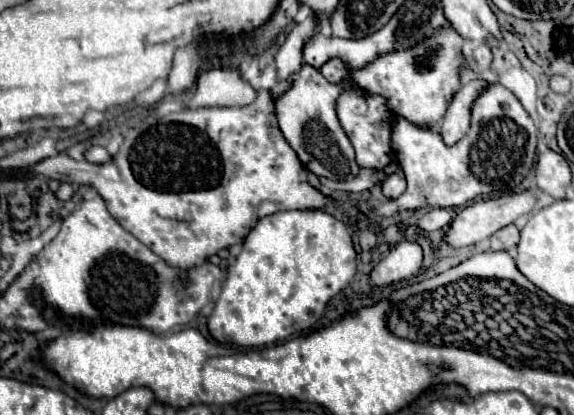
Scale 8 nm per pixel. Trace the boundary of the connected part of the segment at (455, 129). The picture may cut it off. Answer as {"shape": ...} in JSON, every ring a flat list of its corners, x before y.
{"shape":[[475,78,465,82,459,92,453,96,449,108,447,108,447,116,443,116,441,122,441,136,445,140,445,144,455,144,457,140,461,140,469,131,469,120,471,120,471,106,475,102,475,98,479,94,483,94,483,90,487,90,491,82,485,78]]}

